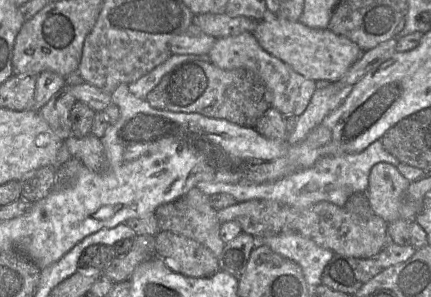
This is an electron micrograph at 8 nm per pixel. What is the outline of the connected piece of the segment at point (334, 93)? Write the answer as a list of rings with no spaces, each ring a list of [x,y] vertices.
[[[326,80],[315,82],[316,91],[306,110],[298,117],[296,128],[288,135],[288,144],[296,144],[305,139],[323,119],[343,104],[353,90],[353,85],[342,88],[338,82]]]

